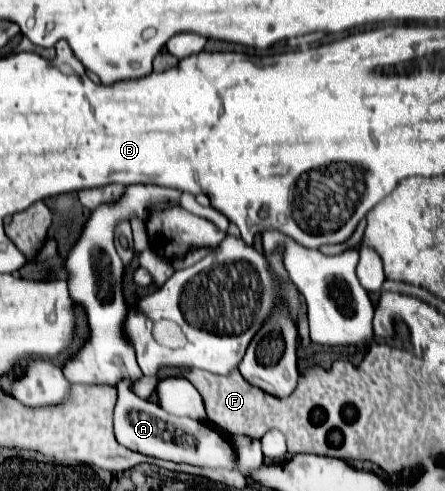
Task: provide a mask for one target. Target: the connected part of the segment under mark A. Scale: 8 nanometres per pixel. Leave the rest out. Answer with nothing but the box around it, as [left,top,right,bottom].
[114,393,238,469]

